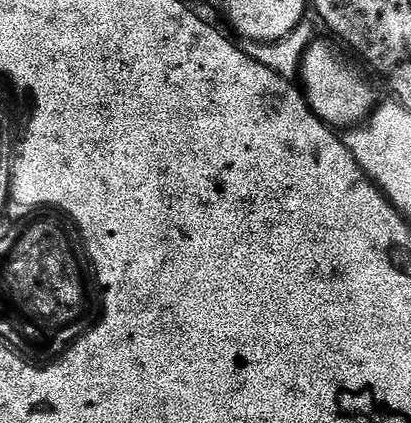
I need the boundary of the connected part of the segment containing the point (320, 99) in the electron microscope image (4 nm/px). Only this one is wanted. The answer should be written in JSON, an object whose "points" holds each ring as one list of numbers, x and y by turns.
{"points":[[314,41,307,47,300,68,300,87,316,117,335,129,350,129,369,120,376,107,374,91,366,84,365,77,333,47,335,44,330,43]]}

